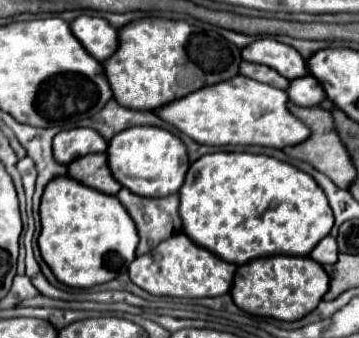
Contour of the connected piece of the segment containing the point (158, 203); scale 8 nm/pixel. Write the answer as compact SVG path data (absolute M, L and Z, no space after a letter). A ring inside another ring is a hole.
M123 188L117 194L117 198L125 206L125 210L129 212L129 216L133 218L137 226L137 232L141 238L137 246L137 256L147 254L155 246L159 246L165 238L173 236L177 230L181 232L181 218L179 218L179 228L177 228L179 196L143 198Z

